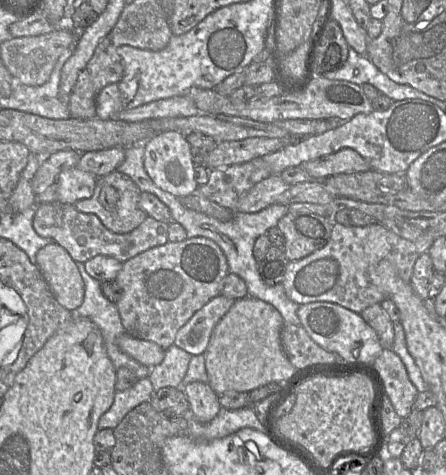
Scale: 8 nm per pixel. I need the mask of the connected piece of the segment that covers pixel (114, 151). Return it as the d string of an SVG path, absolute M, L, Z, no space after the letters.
M111 147L81 153L76 167L99 178L115 171L124 161L124 158L124 147Z

